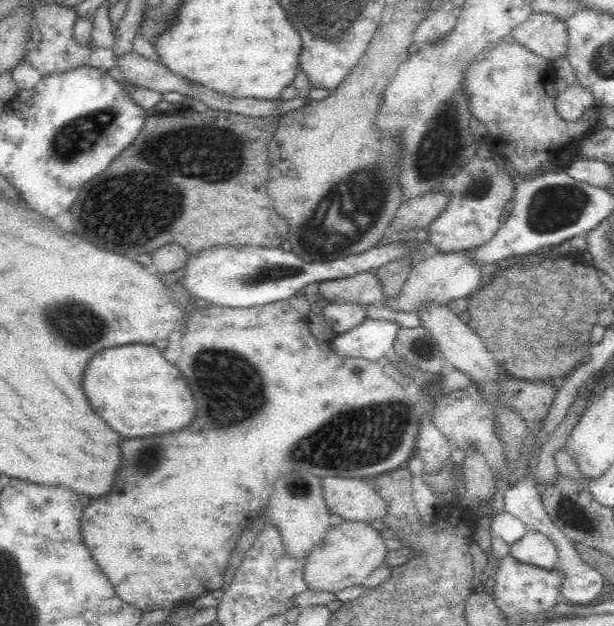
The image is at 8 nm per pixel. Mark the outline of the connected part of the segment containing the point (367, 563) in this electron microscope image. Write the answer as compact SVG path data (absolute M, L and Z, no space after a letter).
M343 519L338 525L332 525L324 534L319 544L316 544L311 552L307 555L305 562L304 580L307 589L317 589L317 591L339 592L350 586L362 585L378 566L381 566L385 556L387 556L387 548L385 547L385 538L369 523L348 521Z

